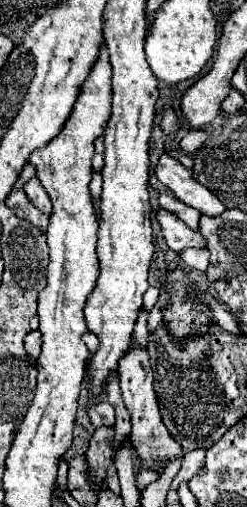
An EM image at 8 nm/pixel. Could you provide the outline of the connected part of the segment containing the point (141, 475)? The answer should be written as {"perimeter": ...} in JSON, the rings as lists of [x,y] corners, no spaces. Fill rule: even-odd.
{"perimeter":[[[140,468],[138,470],[138,476],[136,476],[136,486],[140,488],[140,490],[144,490],[150,482],[154,482],[158,478],[158,474],[156,472],[146,472],[146,468]]]}

